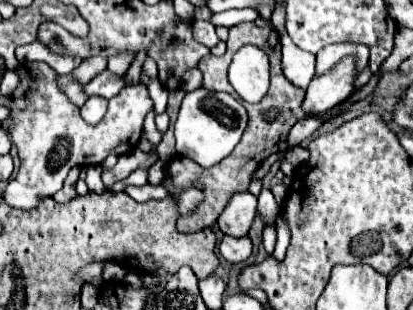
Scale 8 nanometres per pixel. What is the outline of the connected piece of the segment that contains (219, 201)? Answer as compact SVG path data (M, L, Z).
M239 23L239 25L233 25L229 29L227 53L222 56L209 54L199 61L199 69L203 71L203 87L217 89L217 91L227 91L233 97L237 97L237 93L231 89L231 85L227 81L227 67L229 67L229 61L233 59L233 53L239 47L247 45L247 43L263 49L265 53L271 53L271 85L269 85L269 91L267 91L267 95L257 105L247 105L245 103L245 109L247 109L247 115L249 115L247 129L243 131L243 137L241 137L239 145L231 151L231 155L227 155L223 161L219 161L219 165L213 165L211 169L203 169L201 165L195 165L195 161L187 159L187 157L173 157L167 163L167 173L165 173L163 181L161 181L161 185L167 189L169 197L175 201L175 205L179 203L179 193L183 193L183 189L193 187L195 181L199 181L203 185L201 191L205 195L205 199L193 211L189 211L187 215L179 215L177 217L177 229L179 229L179 233L197 233L197 231L201 231L205 227L211 227L217 221L217 217L223 211L223 207L227 205L227 201L231 199L231 195L237 193L237 191L247 191L247 187L251 183L251 177L257 171L257 167L269 155L287 149L289 129L299 119L311 117L311 115L307 115L301 109L301 101L305 97L305 91L293 87L285 79L285 75L281 73L281 41L279 41L279 35L277 35L277 31L275 31L273 25L267 25L267 27L257 27L255 23Z

